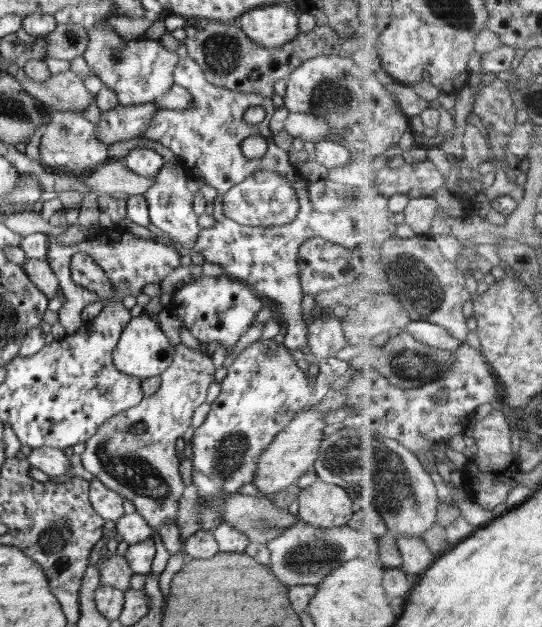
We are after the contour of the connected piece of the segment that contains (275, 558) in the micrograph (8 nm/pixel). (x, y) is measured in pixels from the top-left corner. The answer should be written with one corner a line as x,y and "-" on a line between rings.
296,522
267,543
271,555
270,569
276,575
276,579
286,587
318,586
334,569
356,558
360,543
366,543
366,541
374,543
376,536
374,532
371,534
359,532
348,525
319,528
306,522

